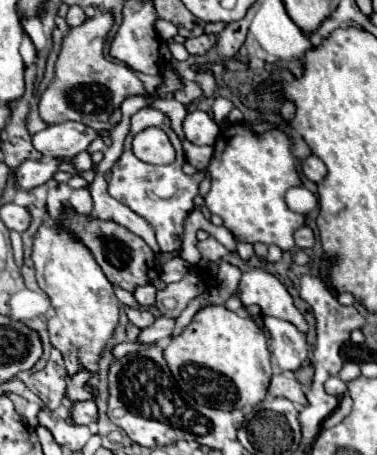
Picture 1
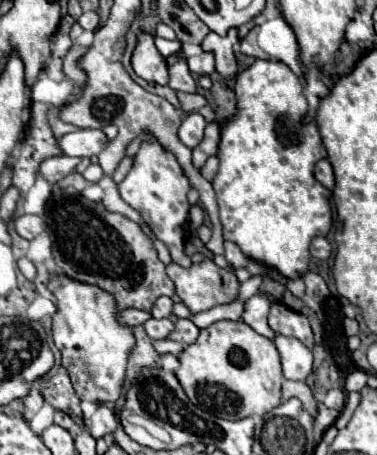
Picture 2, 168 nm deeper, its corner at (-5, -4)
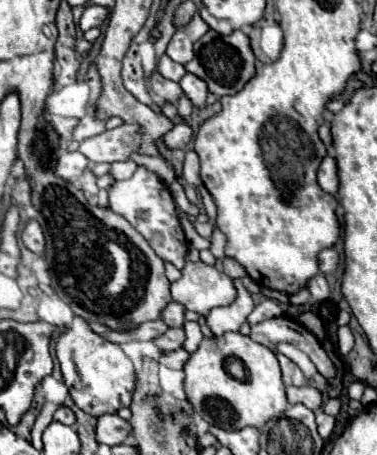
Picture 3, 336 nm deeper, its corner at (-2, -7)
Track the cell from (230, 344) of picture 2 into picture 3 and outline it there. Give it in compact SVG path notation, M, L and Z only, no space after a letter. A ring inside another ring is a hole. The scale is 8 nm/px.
M239 331L201 341L199 349L185 363L185 393L197 415L209 425L229 431L247 425L261 429L289 405L275 353Z

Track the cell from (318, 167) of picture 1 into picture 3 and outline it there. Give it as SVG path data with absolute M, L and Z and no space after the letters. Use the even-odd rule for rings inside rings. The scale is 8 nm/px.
M327 155L323 159L323 163L319 165L319 171L317 171L317 181L321 185L323 191L335 195L337 193L337 187L339 187L339 179L337 179L337 163L333 159L333 155Z

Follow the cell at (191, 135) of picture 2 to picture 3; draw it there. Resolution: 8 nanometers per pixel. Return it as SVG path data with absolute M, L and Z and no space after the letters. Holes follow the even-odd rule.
M177 123L177 125L163 137L163 141L165 141L165 145L167 145L169 149L185 149L185 147L189 147L191 139L193 139L193 129L191 129L191 125L187 125L187 123Z

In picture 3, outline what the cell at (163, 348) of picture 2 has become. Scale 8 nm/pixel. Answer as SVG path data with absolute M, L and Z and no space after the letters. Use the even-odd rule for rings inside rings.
M177 349L177 351L169 351L169 353L163 353L159 357L159 363L161 365L167 365L171 369L183 369L185 361L189 359L189 353L185 349Z

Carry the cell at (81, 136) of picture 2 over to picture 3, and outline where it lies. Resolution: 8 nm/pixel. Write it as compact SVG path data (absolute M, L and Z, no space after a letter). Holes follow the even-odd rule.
M121 125L111 131L103 131L95 137L89 137L79 143L79 153L83 153L93 163L113 163L127 161L141 145L141 135L137 125Z

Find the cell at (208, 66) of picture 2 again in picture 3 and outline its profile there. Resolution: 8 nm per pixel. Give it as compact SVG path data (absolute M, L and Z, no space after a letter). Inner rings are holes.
M185 73L185 77L179 81L179 85L187 93L187 97L193 101L195 107L203 107L205 105L207 83L201 77L197 77L195 73Z

